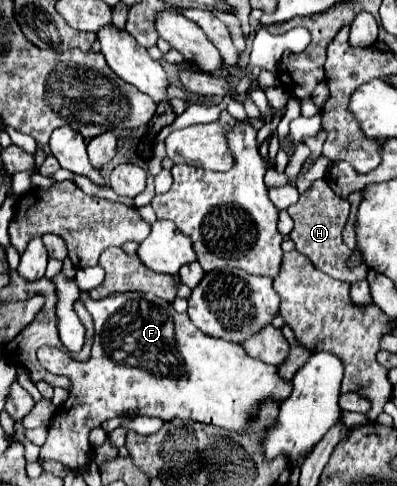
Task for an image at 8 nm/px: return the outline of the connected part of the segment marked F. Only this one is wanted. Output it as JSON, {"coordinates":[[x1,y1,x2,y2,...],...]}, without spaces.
{"coordinates":[[83,292,81,300,95,320,95,342,89,360,73,360,66,352,51,346,37,350,37,358,43,368,71,380,69,398,57,408,51,420,41,460,55,460,69,470,83,470,91,458,91,444,87,438,89,430,101,426,103,420,113,416,157,416,163,420,173,420,179,416,201,424,213,424,231,432,245,432,249,422,259,414,259,406,265,400,281,404,291,394,291,382,281,378,275,366,255,360,241,344,205,336,199,332,199,328,195,328,187,314,177,314,169,302,159,300,153,294,127,292,103,300,91,300,87,292]]}

